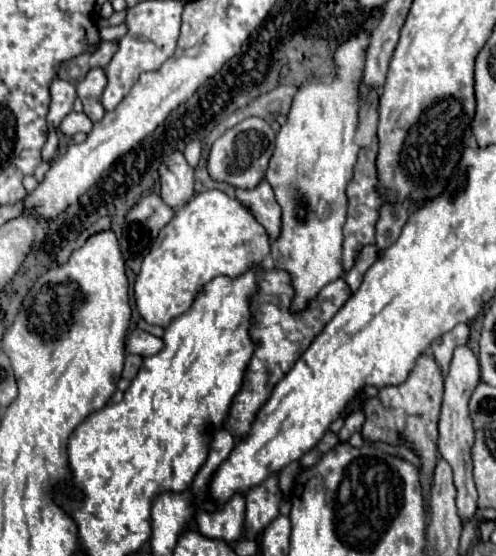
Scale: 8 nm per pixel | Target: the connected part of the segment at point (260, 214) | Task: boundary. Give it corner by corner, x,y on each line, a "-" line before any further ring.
262,179
254,189
234,189
234,195
252,211
258,223
266,227
270,239
276,239
280,233
280,205
276,203
268,181

